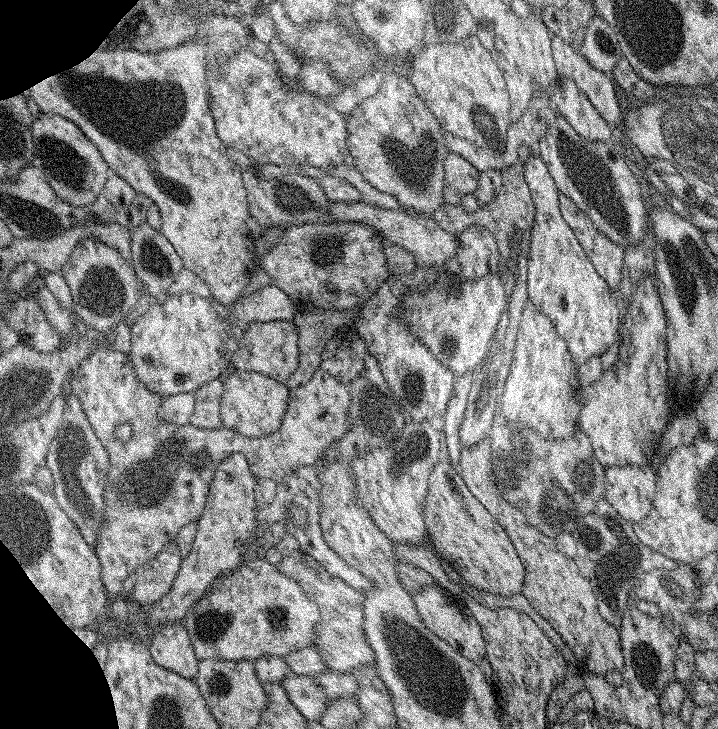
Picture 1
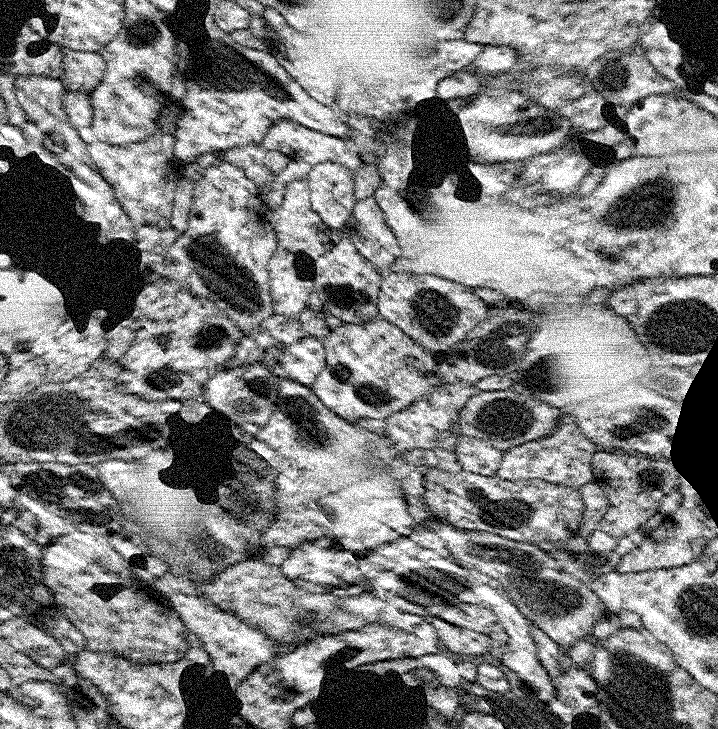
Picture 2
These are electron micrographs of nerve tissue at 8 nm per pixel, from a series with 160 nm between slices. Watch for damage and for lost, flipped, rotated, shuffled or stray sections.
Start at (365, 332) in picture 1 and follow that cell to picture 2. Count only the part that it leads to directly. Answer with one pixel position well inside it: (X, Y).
(301, 363)

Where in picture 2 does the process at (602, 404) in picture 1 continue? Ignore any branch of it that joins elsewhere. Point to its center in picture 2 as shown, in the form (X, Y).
(412, 575)

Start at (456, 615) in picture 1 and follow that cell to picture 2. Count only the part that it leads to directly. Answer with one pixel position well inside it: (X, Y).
(55, 147)

